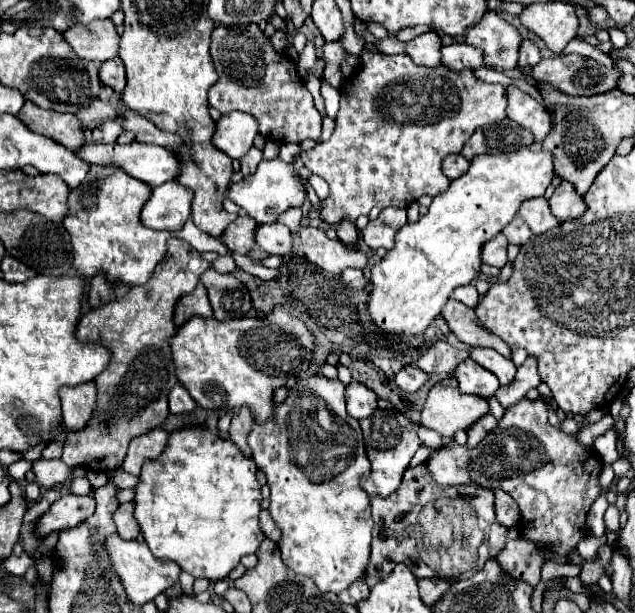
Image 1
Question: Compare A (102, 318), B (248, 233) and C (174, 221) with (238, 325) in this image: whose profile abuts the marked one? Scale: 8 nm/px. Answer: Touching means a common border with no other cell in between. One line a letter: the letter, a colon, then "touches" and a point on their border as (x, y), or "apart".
A: touches (172, 356)
B: apart
C: apart

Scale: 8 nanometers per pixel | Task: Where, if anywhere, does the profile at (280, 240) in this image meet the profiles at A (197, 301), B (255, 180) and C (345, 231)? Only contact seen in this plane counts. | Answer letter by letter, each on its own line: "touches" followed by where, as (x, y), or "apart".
A: apart
B: touches (266, 223)
C: apart

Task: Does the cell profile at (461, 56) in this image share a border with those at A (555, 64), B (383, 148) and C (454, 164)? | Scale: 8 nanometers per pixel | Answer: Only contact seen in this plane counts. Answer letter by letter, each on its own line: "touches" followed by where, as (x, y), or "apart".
A: apart
B: touches (455, 69)
C: apart

